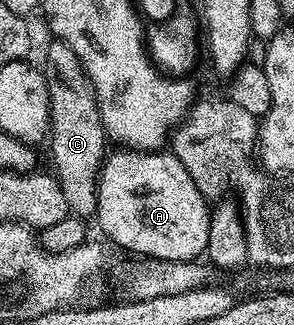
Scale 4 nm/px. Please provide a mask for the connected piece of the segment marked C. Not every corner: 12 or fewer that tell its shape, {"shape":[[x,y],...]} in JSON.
{"shape":[[50,42],[53,171],[68,212],[99,209],[109,139],[77,53]]}

